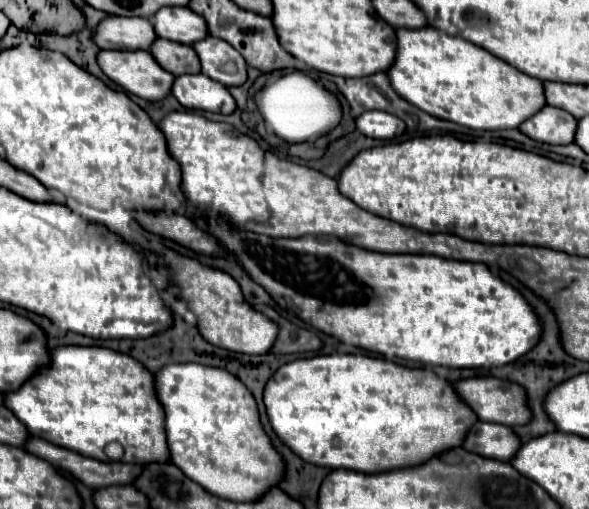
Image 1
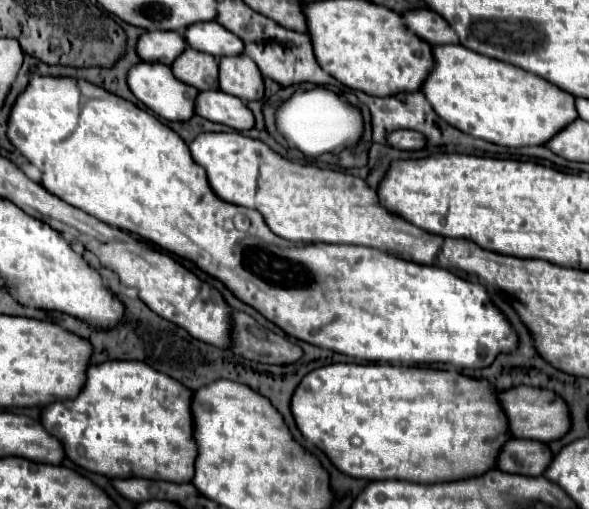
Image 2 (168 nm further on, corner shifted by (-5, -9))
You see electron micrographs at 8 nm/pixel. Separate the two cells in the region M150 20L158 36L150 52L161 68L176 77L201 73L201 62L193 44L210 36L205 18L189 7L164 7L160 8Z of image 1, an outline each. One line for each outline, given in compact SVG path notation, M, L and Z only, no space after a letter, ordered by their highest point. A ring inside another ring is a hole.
M189 7L160 8L150 19L158 38L192 46L210 36L207 21Z
M158 38L152 44L150 52L154 60L157 60L158 64L161 65L161 68L173 76L201 73L201 62L193 45L188 46Z

